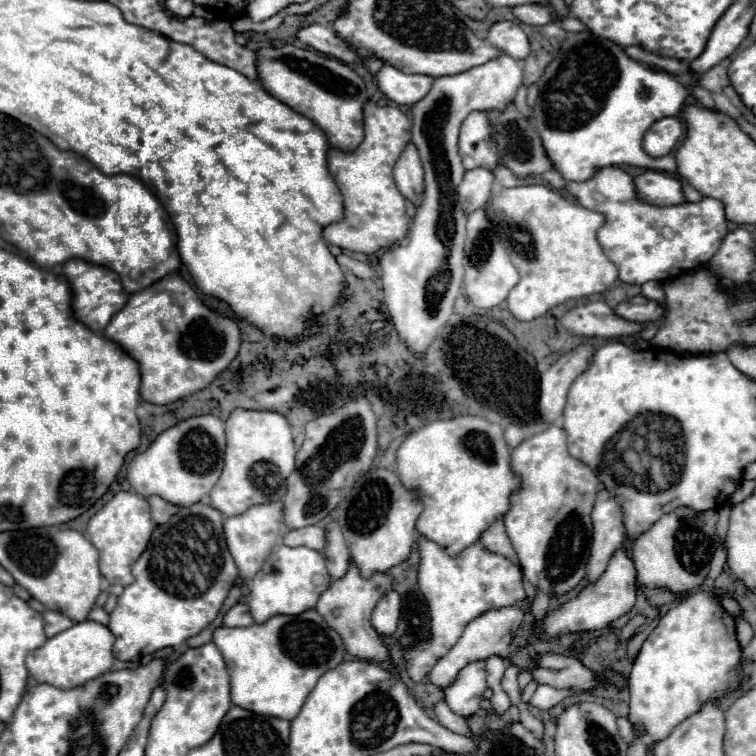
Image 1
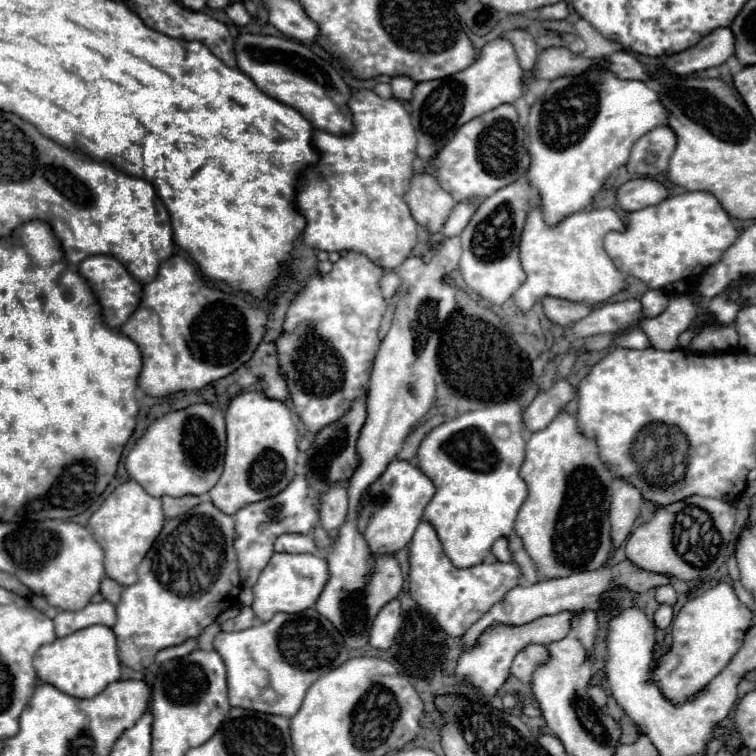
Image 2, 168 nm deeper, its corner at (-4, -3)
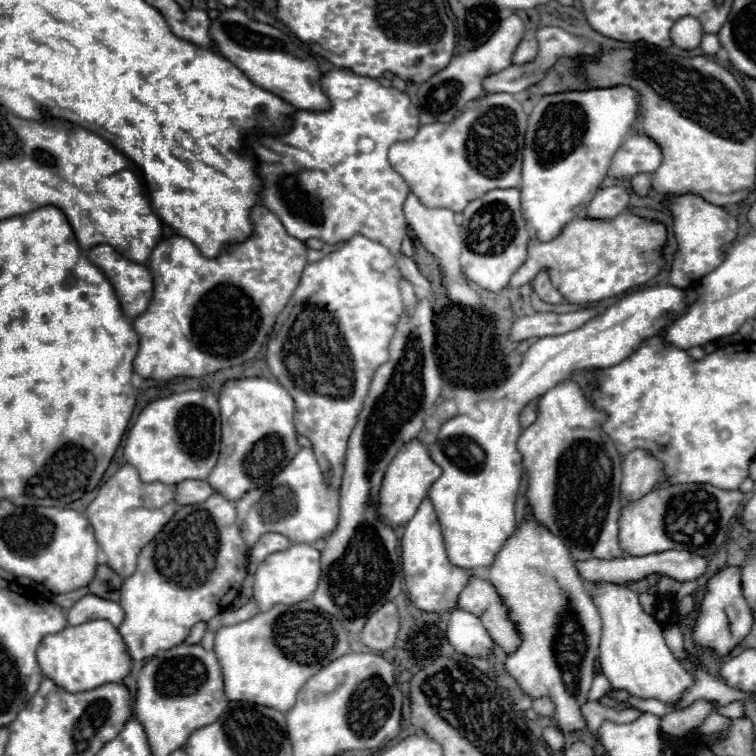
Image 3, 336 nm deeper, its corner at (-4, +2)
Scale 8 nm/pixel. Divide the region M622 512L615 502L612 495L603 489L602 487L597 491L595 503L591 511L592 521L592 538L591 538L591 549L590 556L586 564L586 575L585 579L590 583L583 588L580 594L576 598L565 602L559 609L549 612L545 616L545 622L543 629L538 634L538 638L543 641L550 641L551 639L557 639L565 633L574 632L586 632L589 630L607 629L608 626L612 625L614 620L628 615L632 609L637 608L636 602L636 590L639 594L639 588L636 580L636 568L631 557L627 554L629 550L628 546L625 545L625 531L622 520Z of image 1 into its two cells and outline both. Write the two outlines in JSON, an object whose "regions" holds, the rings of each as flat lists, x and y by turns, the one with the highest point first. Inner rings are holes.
{"regions":[[[602,487,591,511,592,538,585,579,594,584,604,574,610,558,625,545,622,512,612,495]],[[626,545,616,550,610,558,606,571,594,584,588,584,576,598,565,602,559,609,549,612,545,616,543,629,537,637,543,641,550,641,565,633,607,629,614,620,618,620,624,614,628,615,632,609,637,608,637,605,634,604,636,602,636,590,639,594,637,573,634,562,627,554,628,550,629,548]]]}

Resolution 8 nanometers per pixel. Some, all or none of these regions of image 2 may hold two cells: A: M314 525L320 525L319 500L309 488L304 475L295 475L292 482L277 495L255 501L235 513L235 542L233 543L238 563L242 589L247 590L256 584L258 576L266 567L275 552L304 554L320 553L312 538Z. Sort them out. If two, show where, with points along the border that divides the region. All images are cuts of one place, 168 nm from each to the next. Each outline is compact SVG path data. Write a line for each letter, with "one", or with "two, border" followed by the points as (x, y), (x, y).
A: two, border (311, 534), (280, 534), (272, 545), (275, 551)

